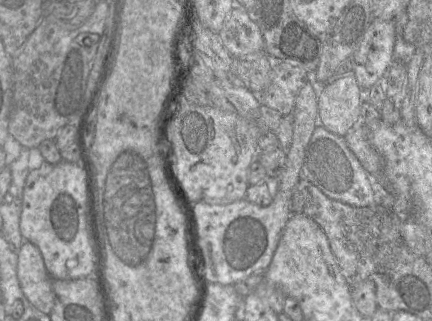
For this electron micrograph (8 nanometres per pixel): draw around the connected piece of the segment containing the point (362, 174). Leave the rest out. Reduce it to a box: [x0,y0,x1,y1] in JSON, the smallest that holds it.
[301,125,376,206]

